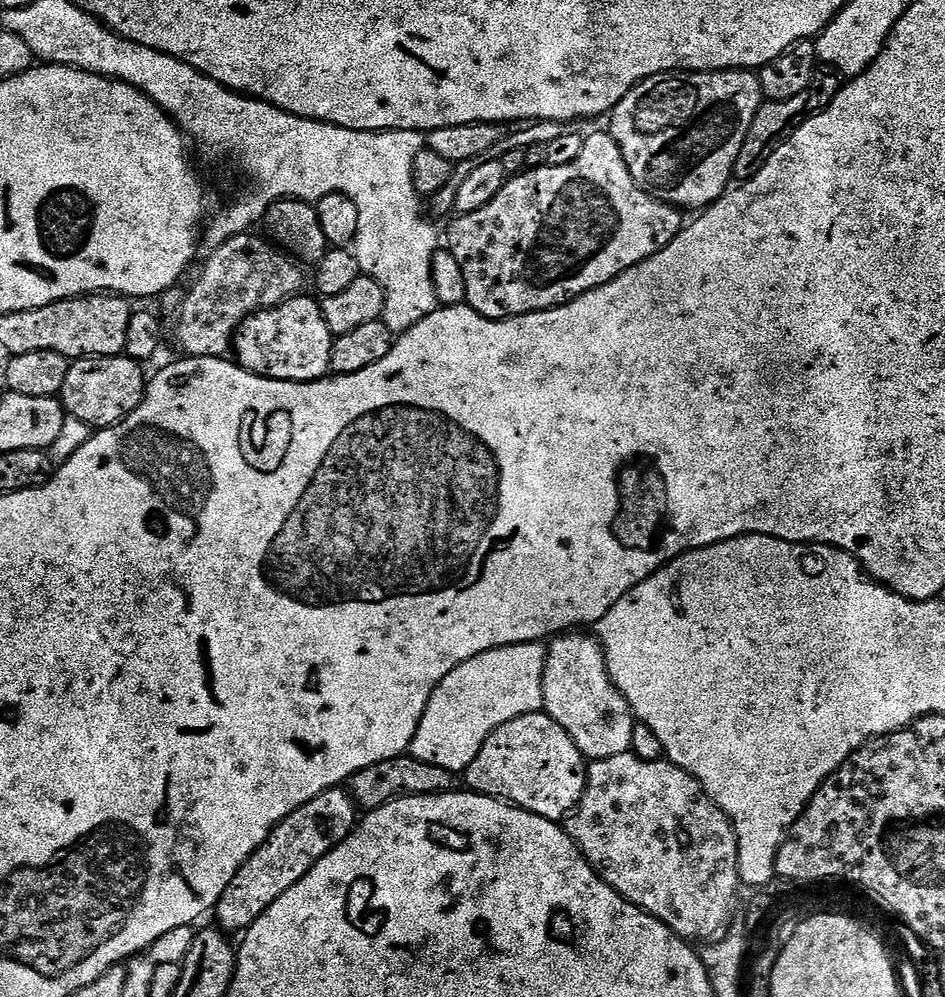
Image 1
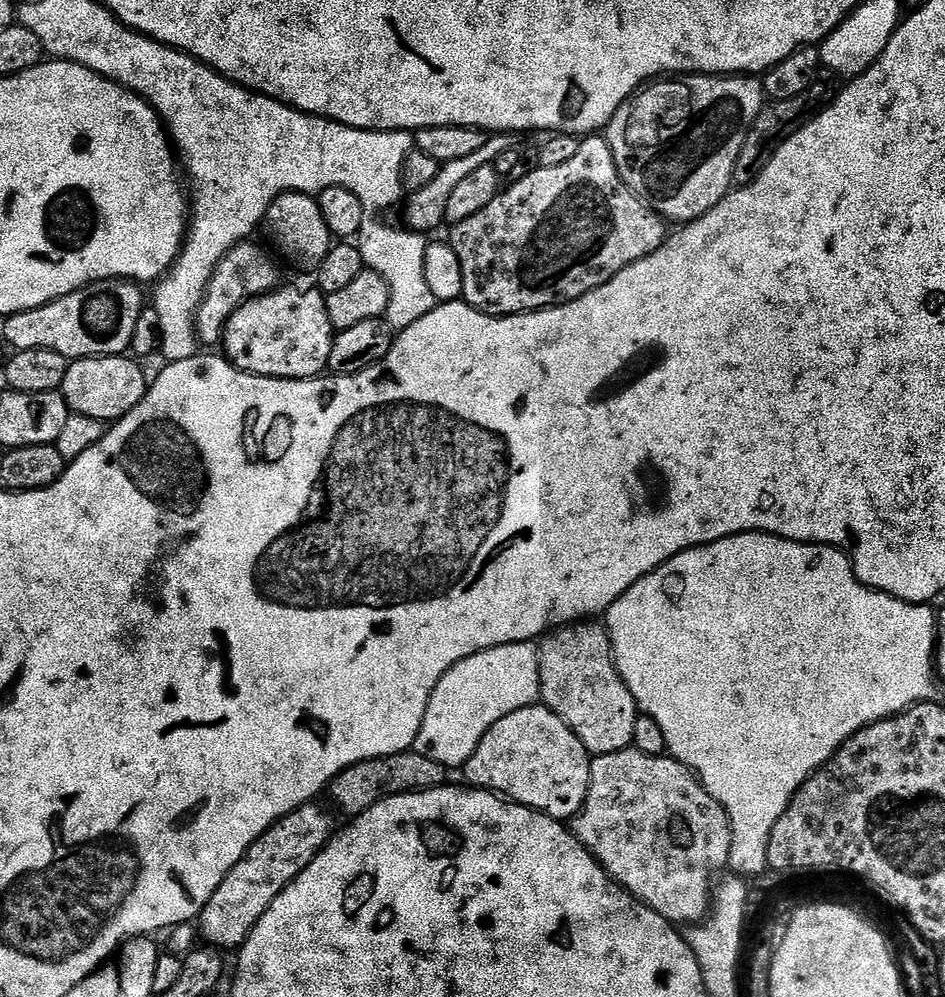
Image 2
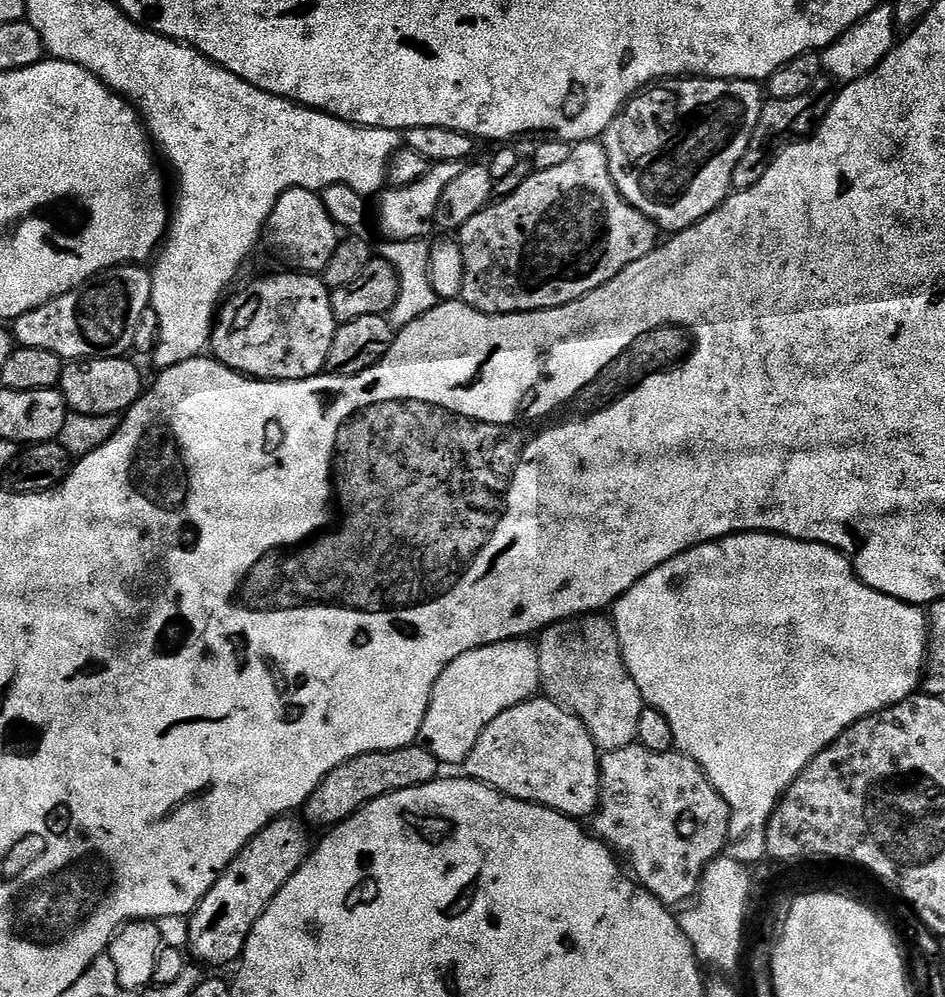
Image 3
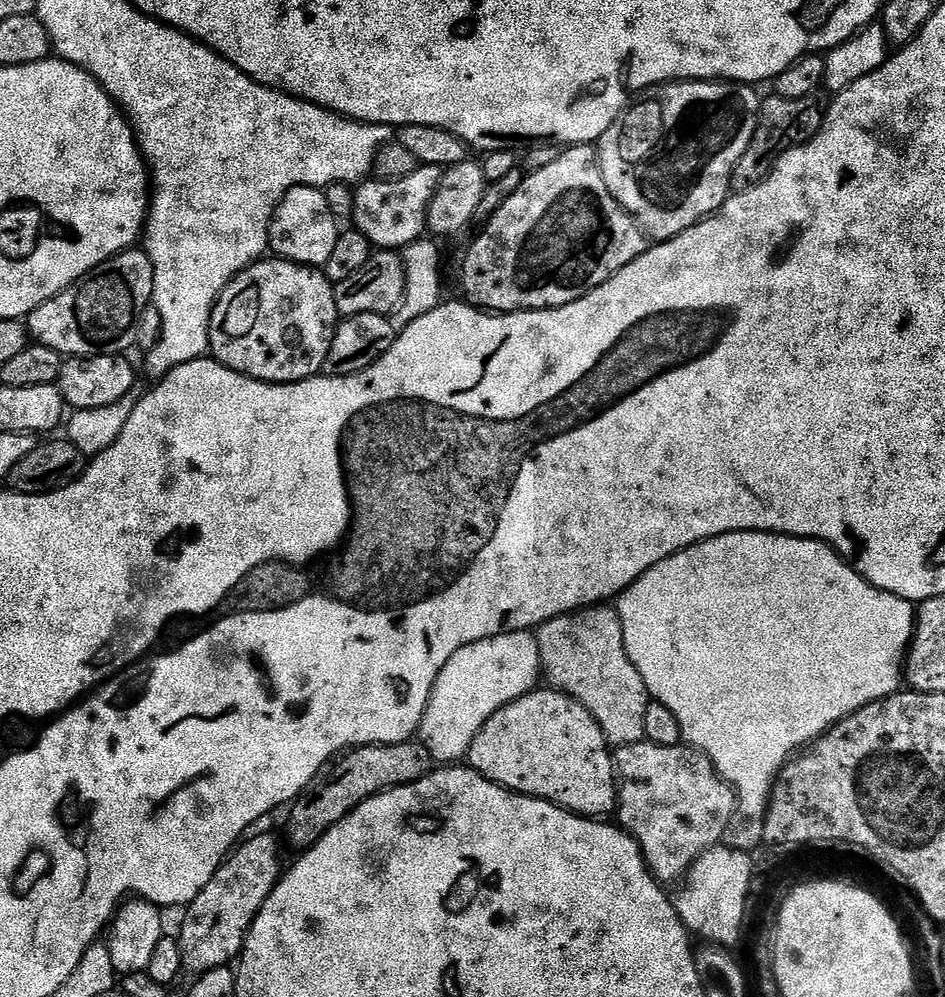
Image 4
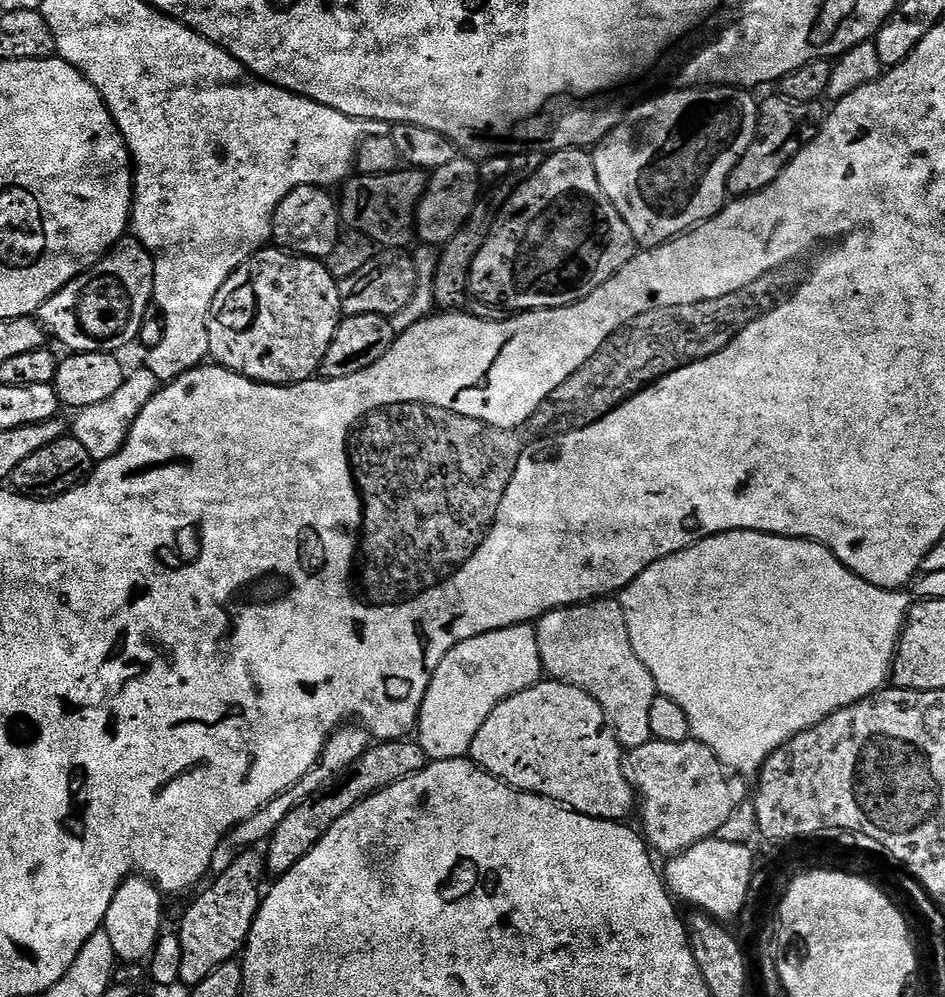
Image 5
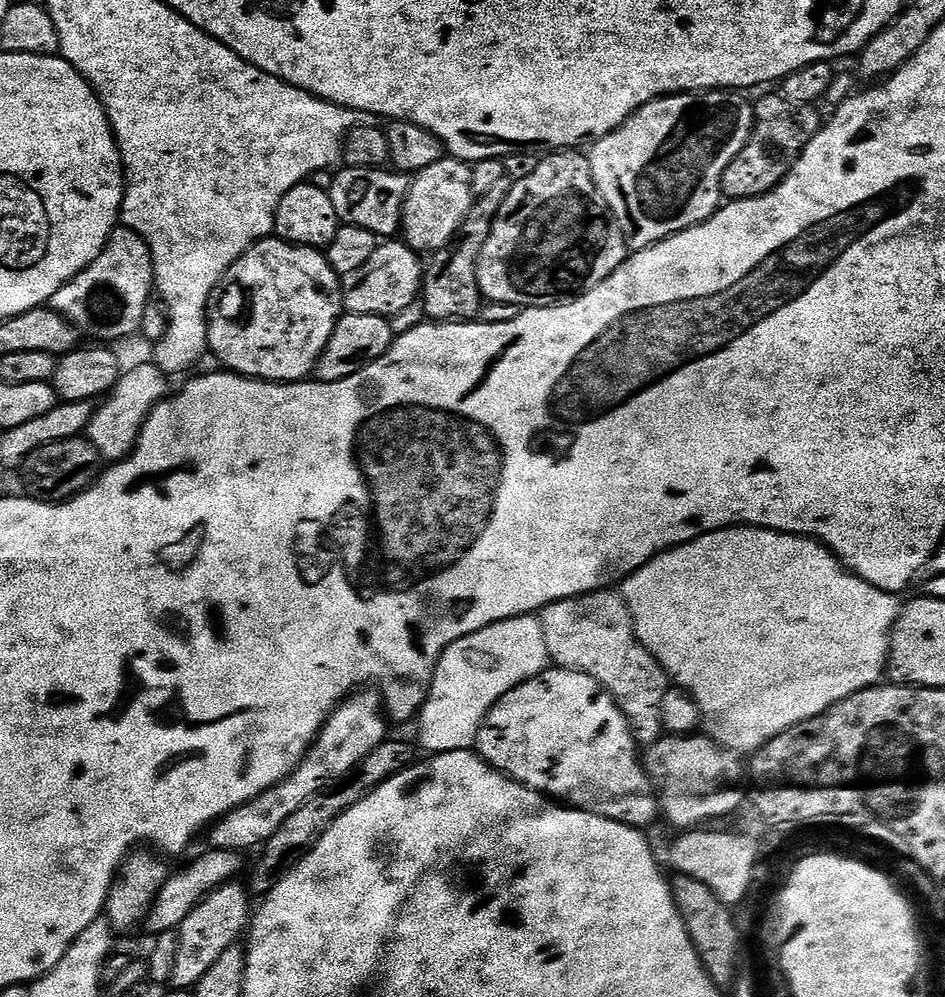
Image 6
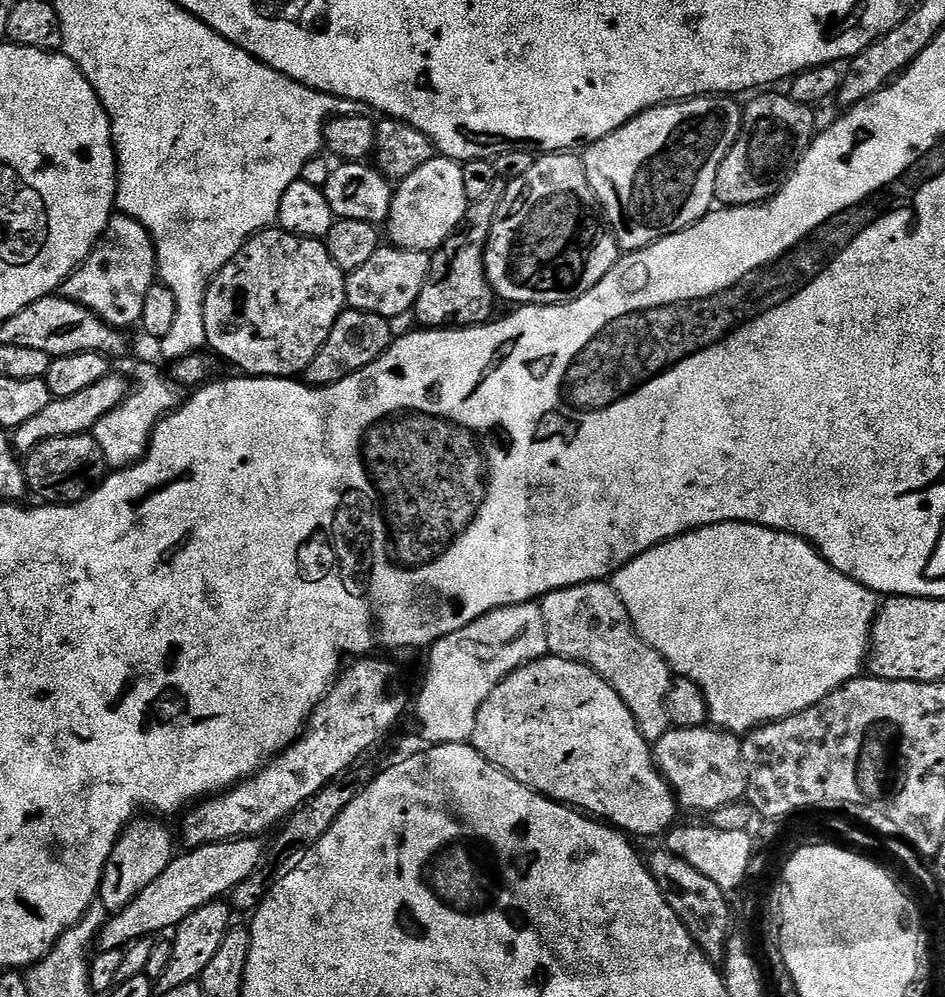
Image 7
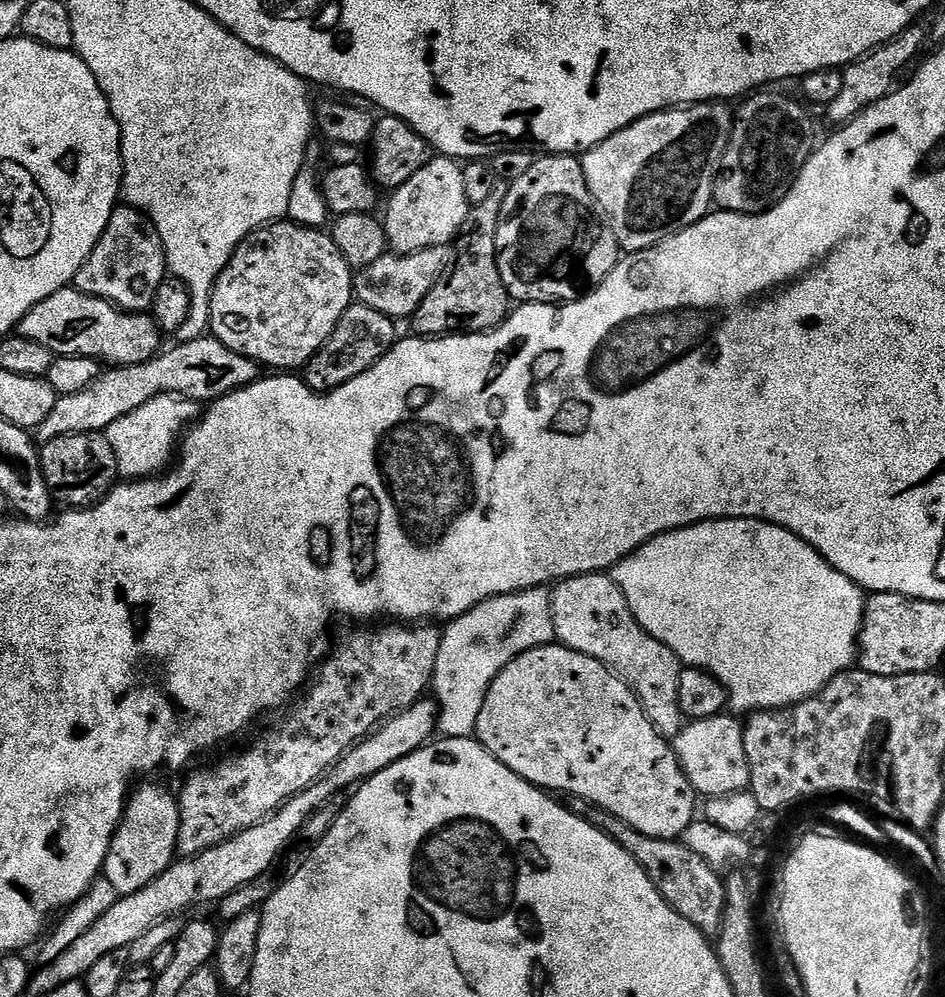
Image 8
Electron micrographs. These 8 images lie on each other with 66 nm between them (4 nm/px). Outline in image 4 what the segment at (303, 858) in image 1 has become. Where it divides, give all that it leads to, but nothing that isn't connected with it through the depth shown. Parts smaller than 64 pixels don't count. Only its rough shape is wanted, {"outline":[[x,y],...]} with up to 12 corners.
{"outline":[[249,835],[187,905],[184,972],[231,965],[280,881],[280,840]]}

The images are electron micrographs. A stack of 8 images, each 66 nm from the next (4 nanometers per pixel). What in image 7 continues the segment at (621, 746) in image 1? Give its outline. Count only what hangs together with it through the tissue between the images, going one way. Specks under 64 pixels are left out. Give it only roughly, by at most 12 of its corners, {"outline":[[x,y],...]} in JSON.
{"outline":[[611,583],[538,604],[551,655],[590,666],[642,734],[669,730],[671,666]]}

